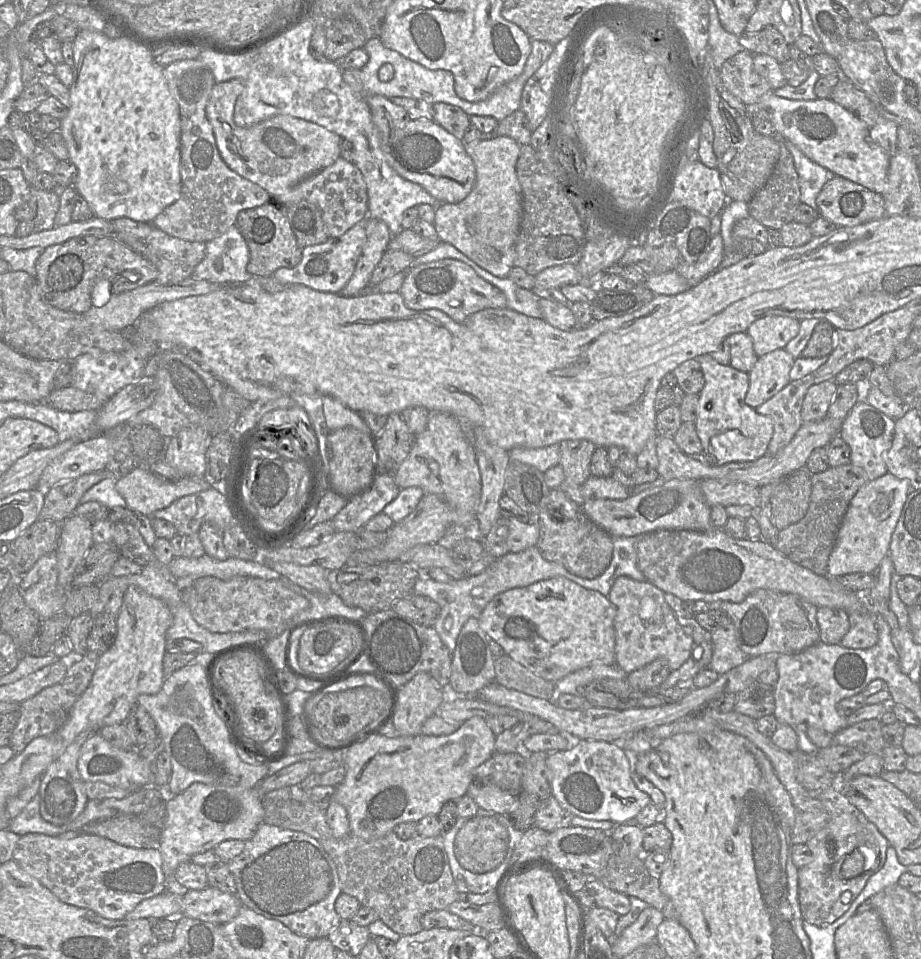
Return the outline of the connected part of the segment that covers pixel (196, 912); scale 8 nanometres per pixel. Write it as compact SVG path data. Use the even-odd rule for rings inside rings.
M207 886L203 890L183 890L180 916L213 924L225 924L234 919L241 902L235 894Z

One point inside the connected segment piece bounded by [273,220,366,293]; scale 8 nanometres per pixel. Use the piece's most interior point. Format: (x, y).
(327, 267)

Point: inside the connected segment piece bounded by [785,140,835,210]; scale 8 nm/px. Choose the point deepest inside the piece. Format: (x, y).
(811, 176)

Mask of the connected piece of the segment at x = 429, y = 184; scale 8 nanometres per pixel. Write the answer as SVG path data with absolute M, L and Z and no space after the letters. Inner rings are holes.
M366 95L381 149L390 167L402 178L423 187L441 204L464 200L476 182L476 168L463 142L434 120L413 119L401 106L381 95Z

